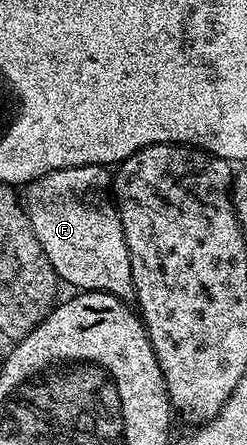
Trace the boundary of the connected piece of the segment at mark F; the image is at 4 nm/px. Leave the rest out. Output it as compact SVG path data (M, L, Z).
M79 165L57 169L26 186L23 205L40 247L62 283L67 282L73 286L72 289L81 292L107 291L119 299L131 302L136 299L136 294L131 276L130 253L127 252L126 234L116 203L108 194L110 186L111 174L104 166Z

